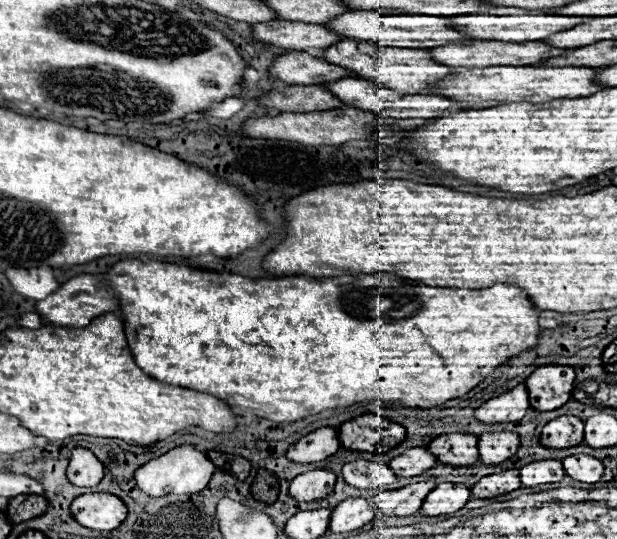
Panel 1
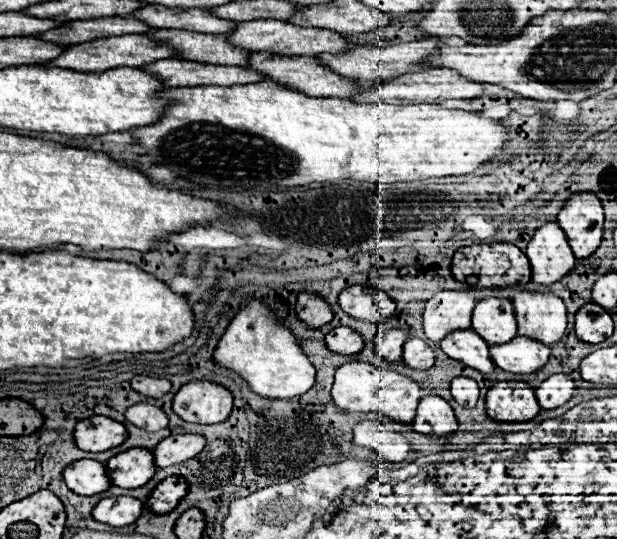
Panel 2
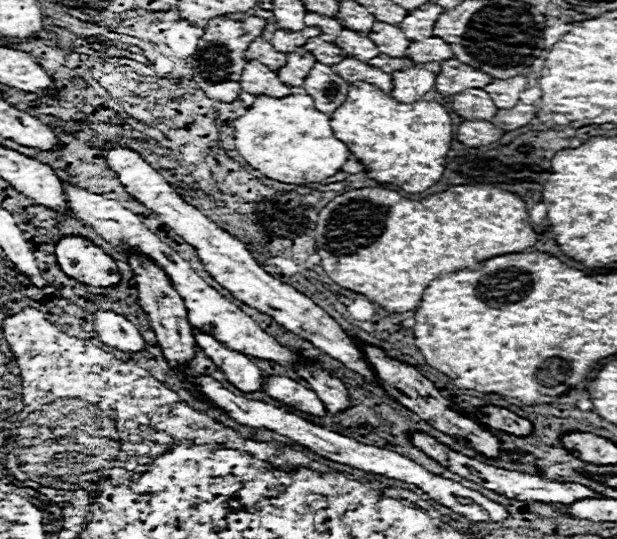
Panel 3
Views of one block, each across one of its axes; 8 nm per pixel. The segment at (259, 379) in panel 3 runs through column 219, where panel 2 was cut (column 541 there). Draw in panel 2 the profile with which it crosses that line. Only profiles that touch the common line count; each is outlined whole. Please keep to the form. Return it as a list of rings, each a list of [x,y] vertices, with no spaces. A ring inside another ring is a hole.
[[[516,336],[506,344],[492,344],[490,356],[498,368],[514,374],[538,372],[550,356],[550,348],[534,338]]]

